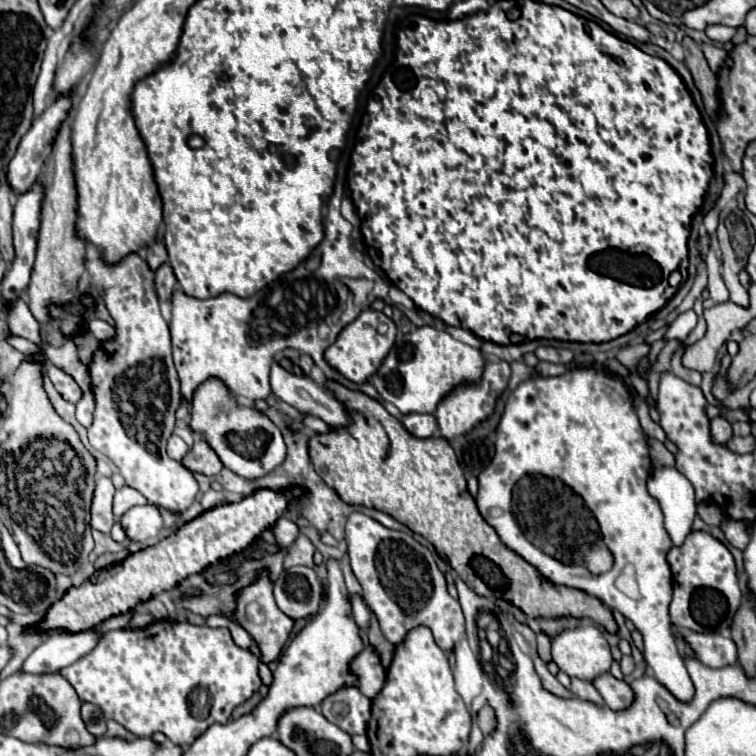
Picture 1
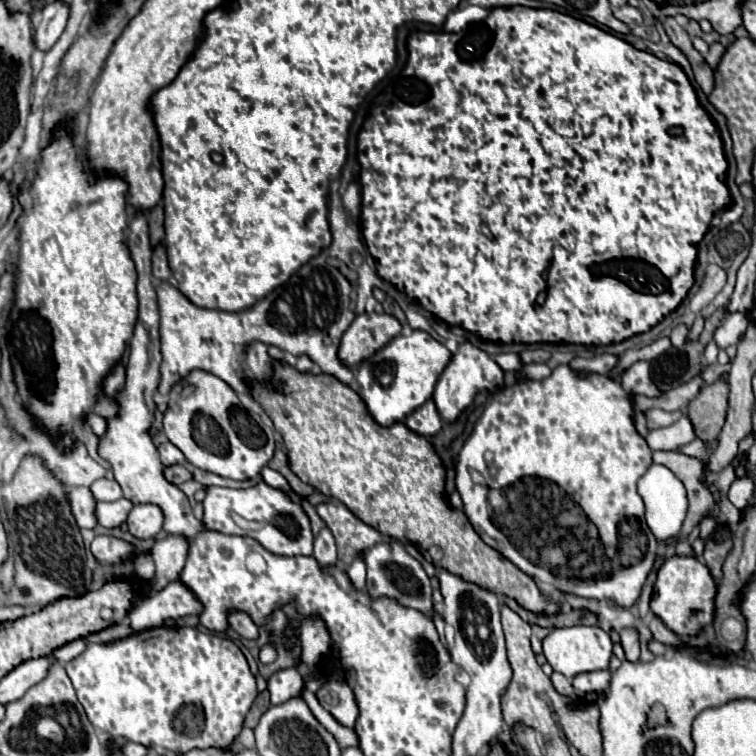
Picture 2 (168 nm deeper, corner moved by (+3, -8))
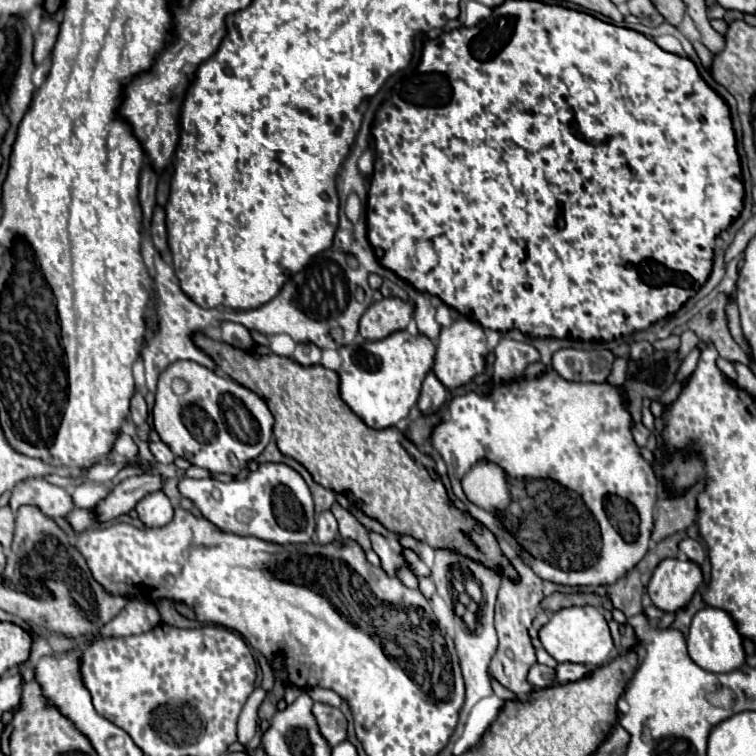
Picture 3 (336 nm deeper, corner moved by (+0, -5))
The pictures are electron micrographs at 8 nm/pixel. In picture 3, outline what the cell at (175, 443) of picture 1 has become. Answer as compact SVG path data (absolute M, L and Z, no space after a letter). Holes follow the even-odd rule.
M161 441L149 443L149 451L151 451L151 455L155 457L157 463L173 463L173 459L175 459L173 451L169 451L169 447L165 443L161 443Z

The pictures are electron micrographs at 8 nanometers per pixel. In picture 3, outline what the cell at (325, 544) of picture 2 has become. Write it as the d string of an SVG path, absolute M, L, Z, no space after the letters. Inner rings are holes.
M321 511L317 515L317 539L319 543L329 543L329 539L337 539L339 529L331 511Z

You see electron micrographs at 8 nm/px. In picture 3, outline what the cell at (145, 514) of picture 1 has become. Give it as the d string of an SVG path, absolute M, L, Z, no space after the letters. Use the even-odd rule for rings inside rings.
M155 491L145 495L135 507L139 519L145 527L163 527L173 519L173 507L169 497L163 491Z

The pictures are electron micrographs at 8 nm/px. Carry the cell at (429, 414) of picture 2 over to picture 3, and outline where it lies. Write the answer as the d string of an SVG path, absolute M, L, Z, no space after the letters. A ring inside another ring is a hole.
M433 371L427 373L425 381L423 381L423 387L421 387L421 395L419 395L419 411L423 415L427 413L433 413L435 409L439 409L447 399L447 389L445 385L437 379L437 375Z

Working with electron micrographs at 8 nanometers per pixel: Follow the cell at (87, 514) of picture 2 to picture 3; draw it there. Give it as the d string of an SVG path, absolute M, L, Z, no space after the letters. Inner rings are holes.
M25 479L15 485L9 507L17 511L21 505L35 505L47 517L65 517L73 509L71 497L61 487L43 479Z

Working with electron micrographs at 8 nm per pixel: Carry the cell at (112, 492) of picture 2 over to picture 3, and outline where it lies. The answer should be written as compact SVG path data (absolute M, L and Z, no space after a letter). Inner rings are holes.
M85 481L85 483L79 483L73 491L71 491L71 499L73 499L73 505L77 509L93 509L101 499L105 499L105 495L109 495L111 489L99 485L99 483L91 483L91 481Z

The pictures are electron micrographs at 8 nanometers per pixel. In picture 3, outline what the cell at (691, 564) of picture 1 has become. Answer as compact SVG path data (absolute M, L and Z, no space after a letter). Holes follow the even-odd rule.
M663 559L647 583L647 593L657 609L673 613L691 601L701 583L703 573L697 563L689 559Z

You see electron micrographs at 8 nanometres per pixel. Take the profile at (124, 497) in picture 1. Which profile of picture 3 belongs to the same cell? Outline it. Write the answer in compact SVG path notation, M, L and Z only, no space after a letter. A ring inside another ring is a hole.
M73 509L71 513L65 515L65 519L69 521L69 525L71 525L71 529L75 533L81 533L81 531L89 529L91 525L95 525L93 523L93 511L91 509Z

